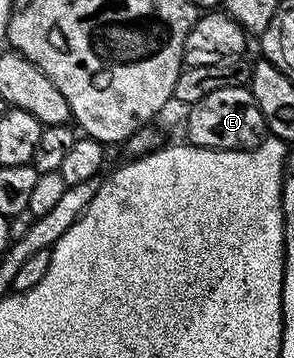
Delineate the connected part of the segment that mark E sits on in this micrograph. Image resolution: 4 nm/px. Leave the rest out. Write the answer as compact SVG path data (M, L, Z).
M222 87L219 91L210 91L210 95L198 99L198 103L187 106L188 122L184 125L187 144L196 145L199 149L257 149L269 136L266 119L262 119L262 111L258 111L258 103L254 99L251 88Z

